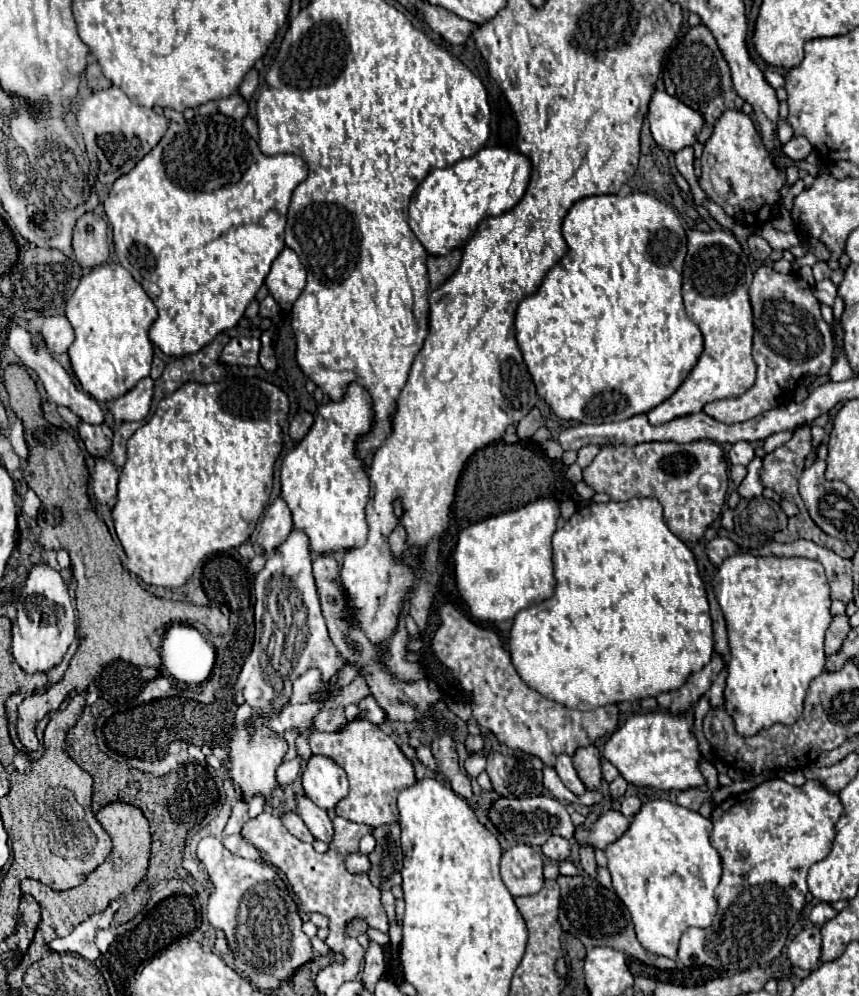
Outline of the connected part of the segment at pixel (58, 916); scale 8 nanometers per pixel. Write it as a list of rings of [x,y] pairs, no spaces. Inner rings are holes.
[[[113,802],[113,804],[103,806],[95,814],[95,818],[99,820],[103,830],[113,840],[113,850],[105,858],[105,864],[101,864],[101,868],[97,868],[97,872],[91,872],[83,884],[79,884],[77,888],[65,890],[65,892],[51,890],[49,886],[45,886],[45,884],[41,884],[39,880],[33,880],[33,878],[25,878],[21,882],[21,890],[31,894],[41,906],[41,922],[37,926],[35,938],[29,946],[29,954],[31,954],[33,962],[41,960],[47,954],[47,950],[49,950],[47,944],[53,938],[67,936],[77,924],[87,920],[91,914],[103,912],[109,906],[111,900],[117,900],[117,898],[129,894],[143,880],[143,876],[147,872],[149,850],[151,850],[151,834],[149,834],[149,822],[143,816],[143,812],[137,806],[123,804],[123,802]]]

